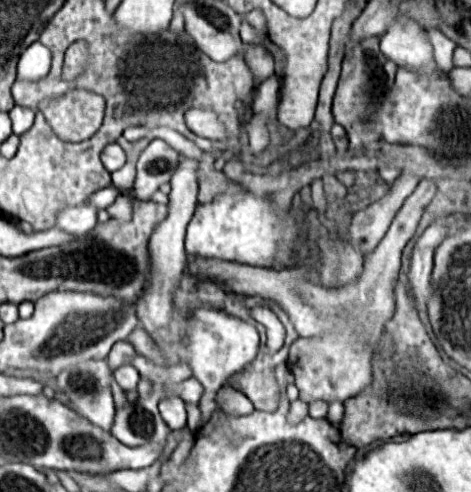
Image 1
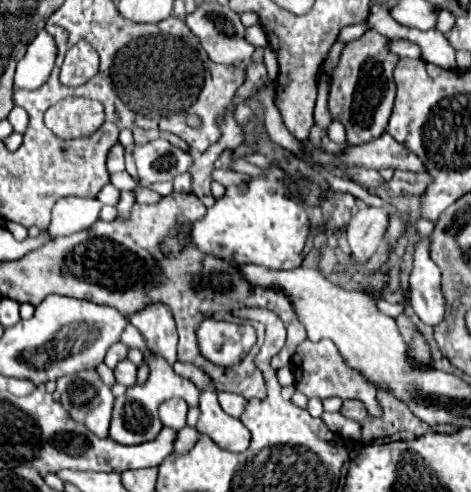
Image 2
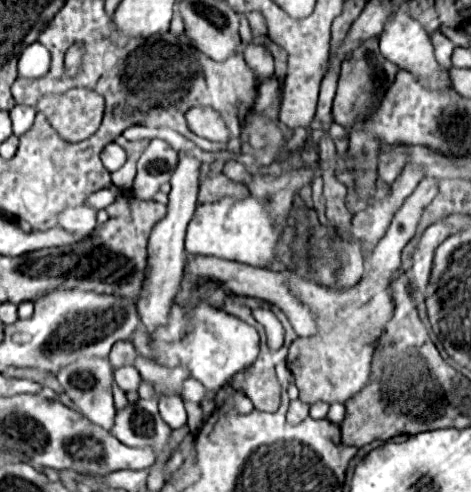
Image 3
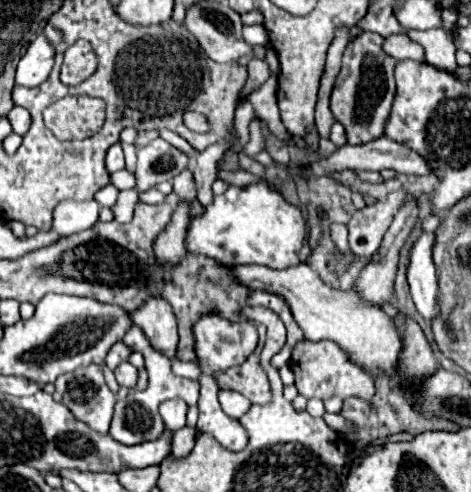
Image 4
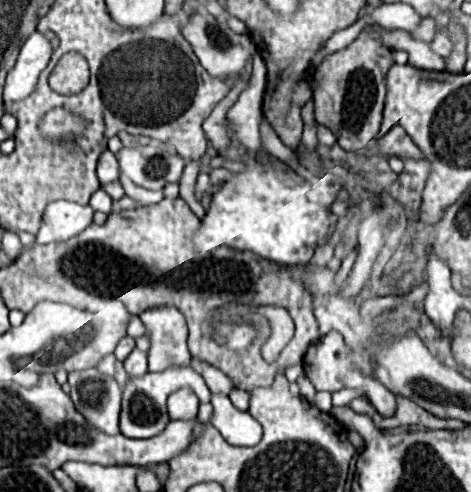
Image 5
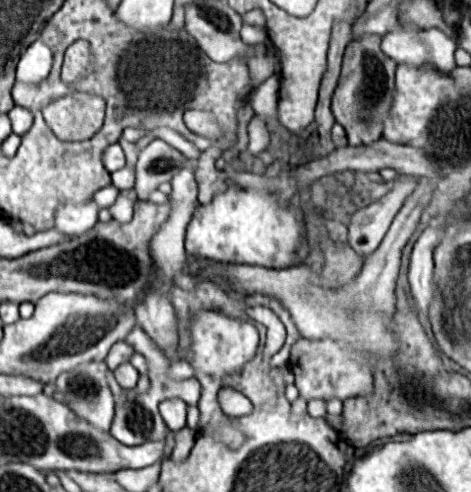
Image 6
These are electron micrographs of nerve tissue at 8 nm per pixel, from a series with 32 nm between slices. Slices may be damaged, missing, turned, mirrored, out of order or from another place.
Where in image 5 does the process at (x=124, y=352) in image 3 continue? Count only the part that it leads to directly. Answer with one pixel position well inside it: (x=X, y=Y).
(x=125, y=347)

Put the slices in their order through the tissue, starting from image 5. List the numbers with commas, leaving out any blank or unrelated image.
5, 2, 4, 6, 1, 3

